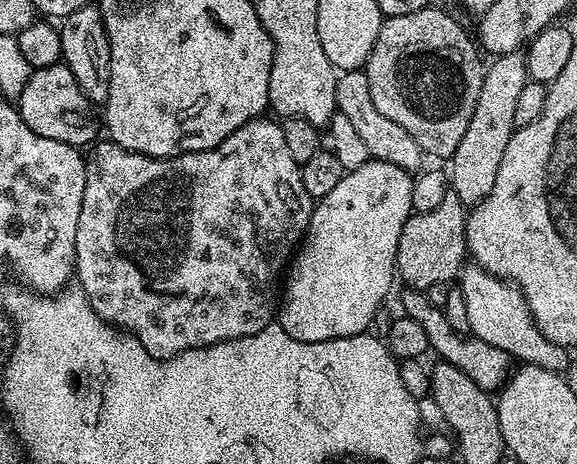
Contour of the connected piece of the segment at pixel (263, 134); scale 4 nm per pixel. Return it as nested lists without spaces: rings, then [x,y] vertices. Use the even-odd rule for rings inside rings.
[[[268,118],[252,119],[230,133],[230,137],[226,137],[226,141],[222,141],[214,149],[175,155],[173,159],[155,159],[149,155],[127,151],[111,141],[97,142],[91,148],[92,156],[87,156],[86,189],[82,192],[82,213],[78,213],[74,275],[77,280],[80,278],[79,290],[83,291],[93,311],[113,328],[133,335],[136,342],[143,345],[144,352],[153,359],[167,361],[190,349],[209,347],[215,343],[253,335],[267,323],[273,322],[277,314],[282,276],[294,252],[305,238],[314,198],[307,192],[304,176],[301,175],[301,164],[290,157],[283,126],[275,118]]]

